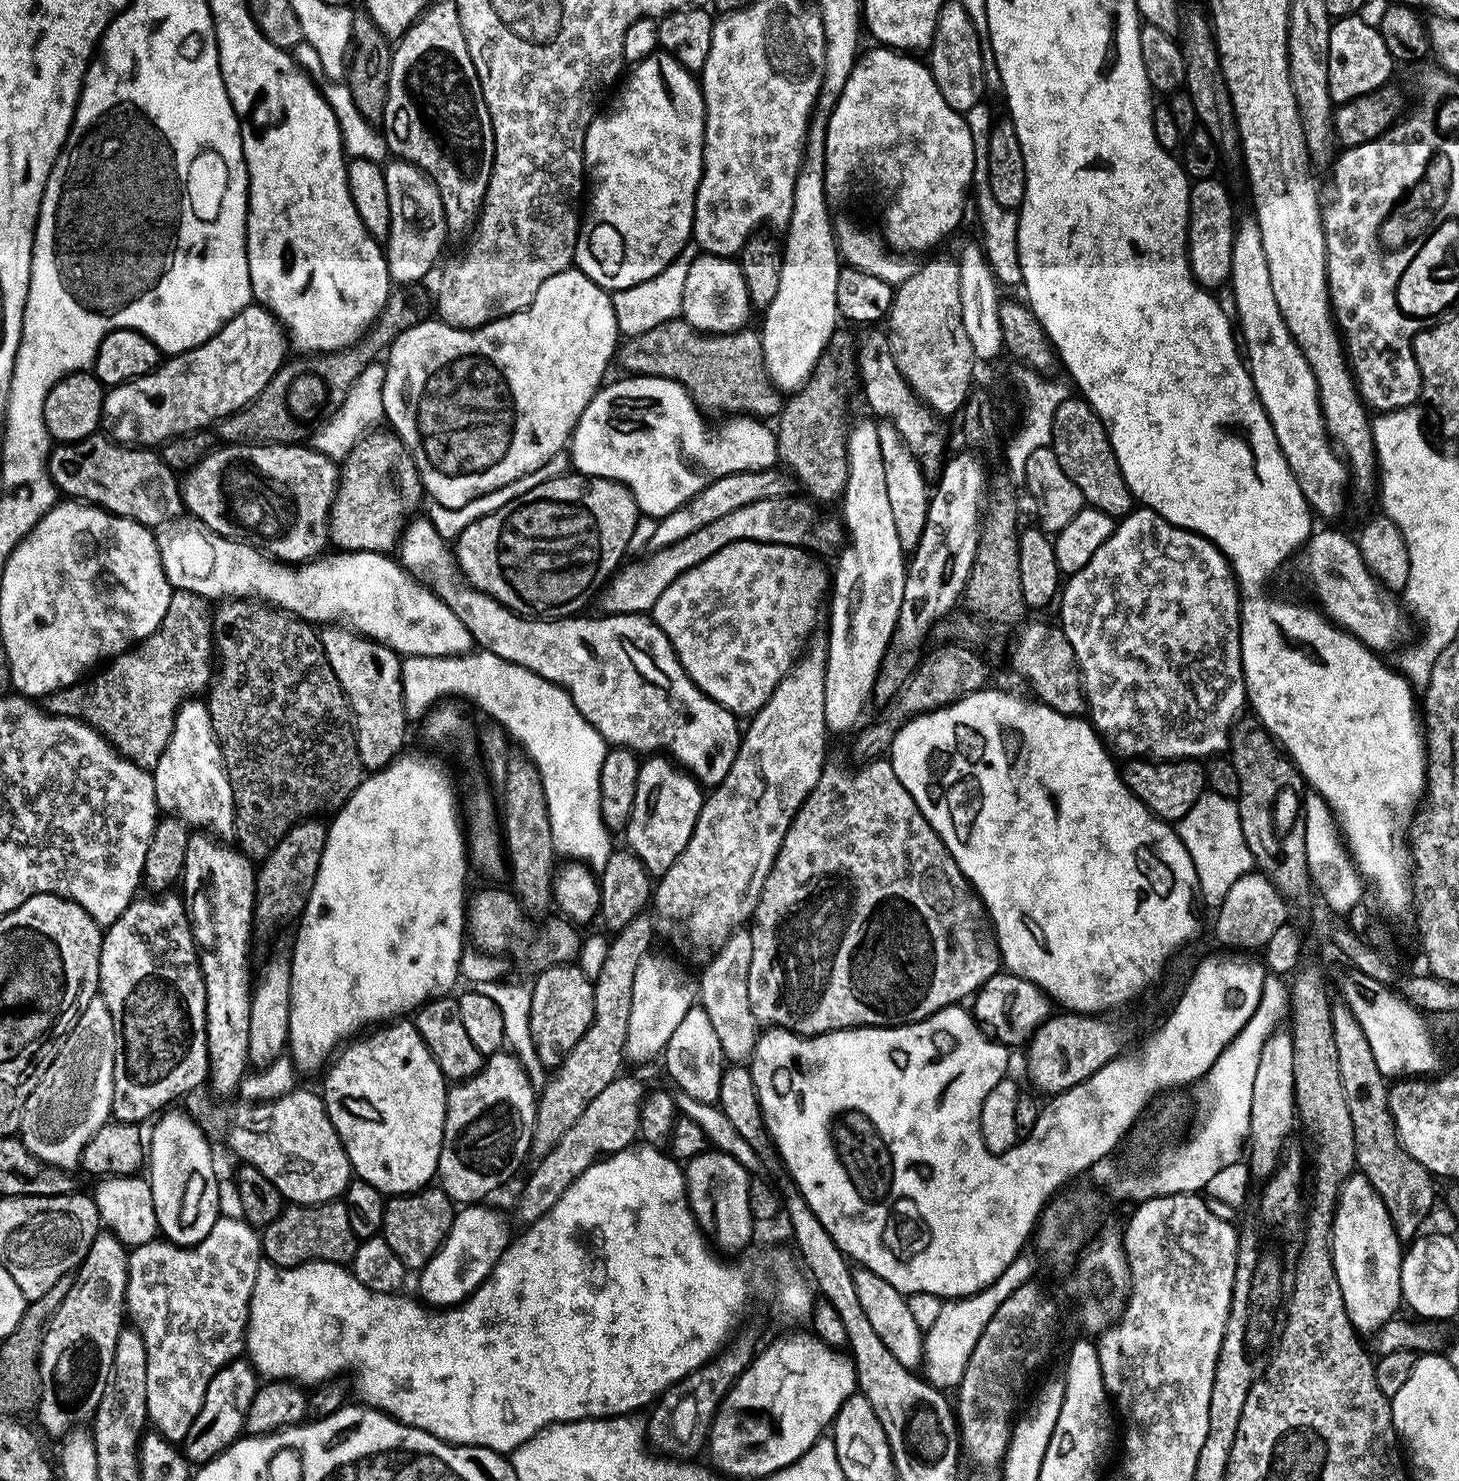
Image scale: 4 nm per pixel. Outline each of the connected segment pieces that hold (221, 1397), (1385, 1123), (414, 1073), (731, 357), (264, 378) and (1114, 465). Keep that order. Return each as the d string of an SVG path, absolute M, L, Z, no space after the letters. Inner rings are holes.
M237 1358L232 1363L218 1370L206 1386L206 1398L202 1402L202 1410L198 1410L198 1418L194 1418L194 1426L182 1441L182 1451L193 1465L208 1463L224 1451L236 1440L241 1439L244 1432L246 1410L250 1406L250 1398L254 1398L258 1387L258 1373L247 1359Z
M1343 1002L1332 1005L1332 1025L1334 1026L1334 1046L1338 1046L1338 1074L1342 1082L1342 1090L1346 1093L1346 1110L1350 1110L1350 1122L1354 1126L1354 1150L1356 1151L1356 1167L1359 1175L1366 1177L1370 1186L1382 1198L1386 1210L1390 1214L1390 1222L1402 1242L1411 1242L1421 1235L1420 1227L1424 1219L1432 1212L1432 1203L1438 1200L1438 1188L1434 1183L1432 1173L1422 1166L1422 1162L1414 1162L1410 1154L1402 1146L1396 1133L1394 1118L1390 1114L1388 1101L1389 1081L1378 1070L1378 1062L1374 1062L1374 1050L1370 1050L1370 1042L1366 1042L1366 1034L1362 1026L1358 1026L1358 1018L1350 1010L1350 1006Z
M411 1019L385 1023L353 1039L331 1061L323 1076L322 1099L326 1114L350 1158L353 1173L359 1179L370 1182L370 1186L389 1197L419 1192L437 1179L449 1085Z
M682 318L667 320L666 322L662 322L662 326L654 326L654 330L646 330L646 334L625 339L618 348L618 364L620 360L621 366L625 368L625 373L628 374L670 378L674 382L678 382L685 390L687 390L688 393L692 395L692 400L705 413L711 414L711 412L724 412L723 414L743 414L753 418L769 418L768 416L776 418L780 415L782 396L781 393L774 387L772 381L768 379L768 372L764 369L764 351L762 350L760 333L756 330L751 332L750 329L751 327L745 326L741 328L739 332L727 332L725 336L714 336L710 332L700 332L696 328L690 327L689 324Z
M248 304L241 312L234 314L230 322L223 324L206 343L188 352L169 355L156 371L148 372L137 380L115 385L104 397L103 431L119 444L160 446L173 436L207 429L223 416L246 407L285 363L284 351L289 351L289 348L290 341L280 321L259 304Z
M1069 398L1054 411L1050 447L1066 476L1078 486L1087 507L1102 510L1102 514L1113 518L1123 518L1133 511L1134 497L1130 486L1126 486L1126 478L1122 478L1118 458L1114 458L1108 432L1087 400Z

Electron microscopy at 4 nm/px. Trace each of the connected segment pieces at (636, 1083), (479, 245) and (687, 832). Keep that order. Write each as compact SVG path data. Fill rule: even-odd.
M621 1074L590 1101L590 1106L582 1110L578 1122L562 1134L562 1142L558 1142L550 1154L539 1157L537 1164L540 1165L529 1174L520 1192L520 1201L516 1204L516 1216L521 1220L521 1225L532 1224L547 1214L565 1190L597 1160L637 1143L645 1095L646 1087L642 1081Z
M578 132L578 142L576 142L576 150L564 150L564 156L556 156L556 160L552 162L552 166L550 166L550 170L542 170L542 174L538 174L536 178L530 178L530 180L534 180L534 186L538 186L538 188L534 188L534 190L532 190L532 184L528 184L528 182L526 182L526 184L524 184L524 182L520 182L520 184L502 184L502 182L500 182L500 178L502 178L502 176L498 176L498 178L496 178L493 172L490 174L490 186L488 187L488 189L486 190L486 194L484 195L484 205L480 207L480 218L479 220L476 221L475 229L471 233L470 239L467 241L467 243L469 242L468 249L465 250L464 256L458 257L457 260L450 261L449 264L446 265L444 269L442 269L443 267L439 269L439 272L441 271L440 285L437 286L436 288L437 293L435 292L435 295L438 297L438 300L439 300L438 295L440 295L441 302L444 303L446 307L448 307L449 316L446 316L446 323L450 327L481 328L482 326L486 326L490 322L494 322L498 318L506 318L510 314L514 314L515 312L521 312L523 308L528 308L530 306L530 302L534 302L534 294L538 294L538 286L542 286L542 282L546 282L546 278L554 278L554 274L558 274L562 270L566 270L567 268L573 267L573 264L576 258L576 236L578 233L580 233L580 226L582 223L581 209L578 210L576 209L576 207L578 207L579 204L581 207L582 197L585 195L585 192L586 192L586 169L584 167L584 139L585 138L586 138L586 132Z
M652 754L641 763L638 770L638 790L634 790L634 810L628 819L626 829L627 847L646 866L649 876L659 878L674 866L674 862L686 850L690 838L694 834L694 826L698 822L698 814L702 810L705 793L694 777L688 775L675 760L664 754Z

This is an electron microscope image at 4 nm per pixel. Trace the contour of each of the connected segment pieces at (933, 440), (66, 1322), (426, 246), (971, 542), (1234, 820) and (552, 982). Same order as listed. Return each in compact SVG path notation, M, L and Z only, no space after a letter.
M868 330L864 337L860 340L860 353L857 354L856 360L860 366L860 384L864 387L864 400L868 403L868 408L873 417L880 420L890 421L898 430L898 434L902 434L902 438L908 443L908 448L921 462L926 462L928 458L936 458L940 454L940 449L944 446L944 428L941 417L933 412L923 400L917 396L914 389L906 382L906 378L902 378L902 374L898 370L898 362L894 360L894 354L888 349L887 331L872 332L876 330Z
M101 1231L94 1238L92 1248L81 1262L75 1273L76 1281L70 1286L70 1294L62 1298L62 1306L54 1314L44 1332L40 1347L40 1365L37 1374L40 1376L36 1416L40 1424L52 1436L63 1438L69 1432L87 1425L94 1413L98 1410L98 1402L102 1402L102 1394L106 1394L106 1382L110 1378L110 1366L114 1366L114 1346L122 1327L120 1315L126 1312L124 1295L128 1281L128 1254L129 1249L111 1232Z
M395 158L389 161L383 165L386 194L390 198L390 234L386 241L388 275L393 285L403 286L410 278L424 278L420 276L437 267L436 259L449 234L438 186L434 186L432 179L417 164Z
M963 451L941 470L940 481L931 489L922 538L918 546L911 549L906 564L902 610L876 679L874 700L880 706L890 703L912 677L922 659L920 647L930 640L936 624L953 613L956 603L961 603L964 587L968 585L980 541L986 497L990 492L990 477L975 451Z
M1205 791L1175 825L1175 830L1194 862L1194 870L1200 883L1199 895L1203 903L1207 907L1209 904L1209 909L1212 910L1219 908L1226 894L1230 894L1230 886L1234 886L1238 878L1242 878L1254 868L1252 855L1242 834L1236 800L1227 800L1216 792Z
M575 963L556 964L546 968L535 977L536 985L531 985L530 1034L534 1034L536 1053L545 1069L559 1068L566 1054L574 1050L578 1038L586 1034L594 1018L593 981Z

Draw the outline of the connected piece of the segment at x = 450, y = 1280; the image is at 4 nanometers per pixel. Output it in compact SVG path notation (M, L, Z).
M477 1202L461 1207L450 1226L450 1234L444 1245L437 1250L434 1258L419 1269L420 1293L423 1303L437 1309L453 1307L467 1298L482 1281L492 1272L496 1259L504 1253L510 1243L508 1236L508 1220L500 1212L492 1208L483 1208Z

